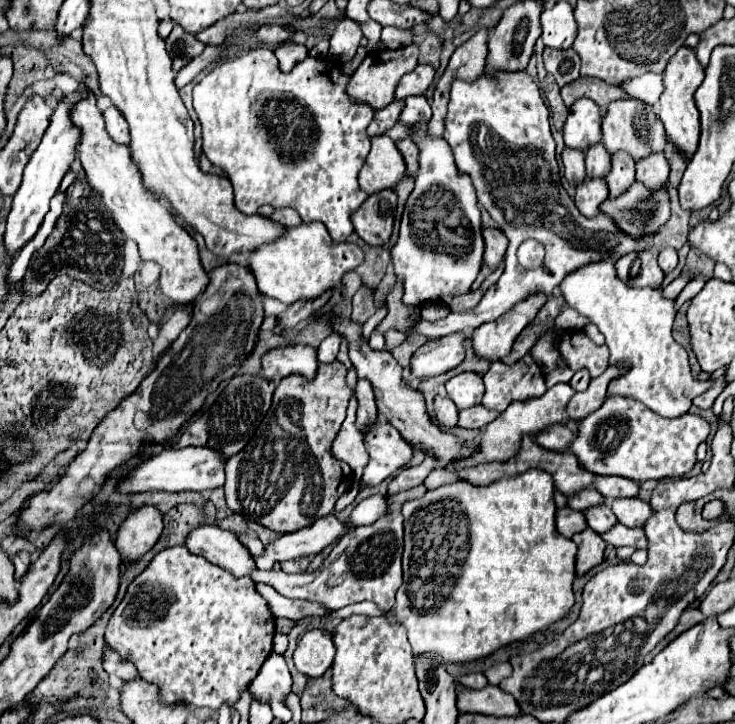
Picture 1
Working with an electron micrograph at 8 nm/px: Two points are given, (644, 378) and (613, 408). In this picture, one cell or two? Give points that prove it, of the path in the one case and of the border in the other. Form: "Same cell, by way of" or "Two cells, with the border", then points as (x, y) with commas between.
Two cells, with the border (607, 398), (622, 396), (641, 401), (646, 407), (649, 407), (662, 417), (674, 418), (688, 412)

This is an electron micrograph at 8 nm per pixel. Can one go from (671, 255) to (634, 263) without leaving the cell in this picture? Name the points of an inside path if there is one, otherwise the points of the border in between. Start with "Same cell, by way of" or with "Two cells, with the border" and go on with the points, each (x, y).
Two cells, with the border (660, 247), (658, 255), (658, 265), (662, 268), (662, 271), (665, 274)

